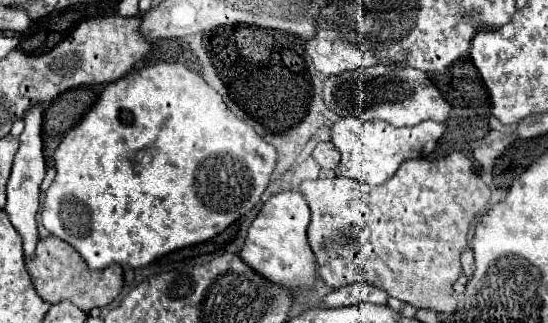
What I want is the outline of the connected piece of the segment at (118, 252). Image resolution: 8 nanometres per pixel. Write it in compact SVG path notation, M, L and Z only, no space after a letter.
M157 63L157 65L145 67L141 71L129 73L125 77L117 79L115 83L109 83L105 87L105 91L101 93L99 101L93 105L93 109L59 143L59 147L55 151L57 175L45 193L45 203L43 203L43 211L41 211L43 225L51 235L69 243L85 259L89 269L105 269L113 263L117 263L121 267L131 267L131 269L147 267L155 259L167 255L167 253L173 253L177 249L213 241L231 223L245 217L259 203L263 191L267 189L275 163L277 163L277 151L273 149L273 145L263 141L249 123L245 123L237 115L233 115L227 109L227 105L223 103L221 95L217 95L217 91L213 91L205 83L203 77L199 77L195 71L187 69L181 63Z

